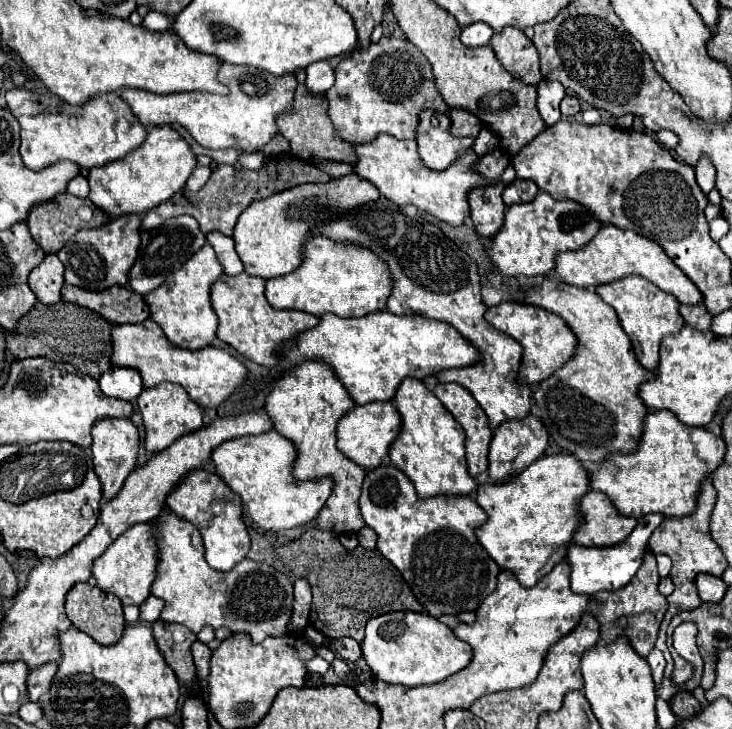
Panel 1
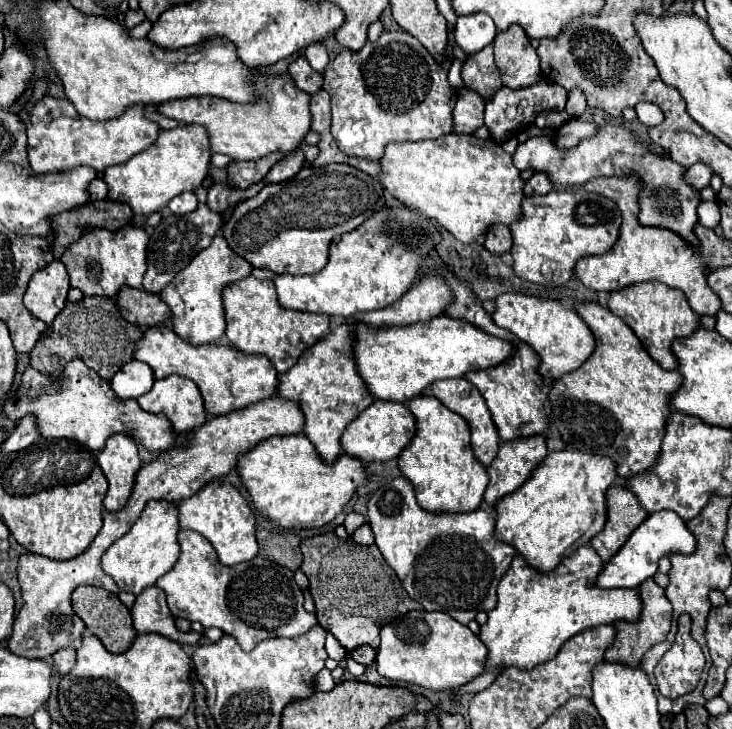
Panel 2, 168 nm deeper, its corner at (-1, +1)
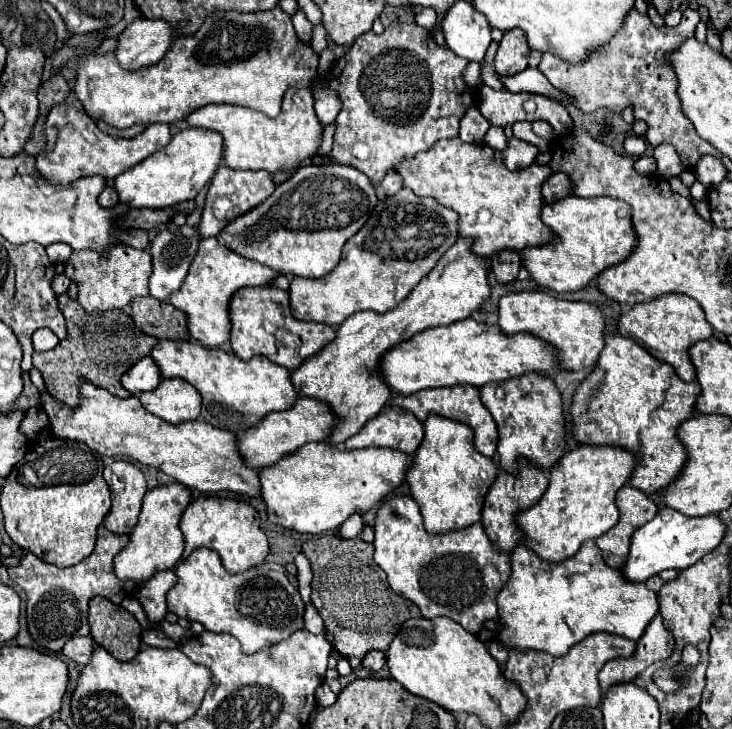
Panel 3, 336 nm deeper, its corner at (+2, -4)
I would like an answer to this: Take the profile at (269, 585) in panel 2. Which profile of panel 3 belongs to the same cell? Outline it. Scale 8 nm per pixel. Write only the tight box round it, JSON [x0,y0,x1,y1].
[167,551,305,653]

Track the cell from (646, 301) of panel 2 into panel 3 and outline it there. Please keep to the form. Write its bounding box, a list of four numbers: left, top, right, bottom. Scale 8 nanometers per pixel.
[619,293,713,383]

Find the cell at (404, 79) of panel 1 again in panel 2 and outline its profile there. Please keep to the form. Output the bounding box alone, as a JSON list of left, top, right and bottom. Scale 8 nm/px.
[324,30,456,160]

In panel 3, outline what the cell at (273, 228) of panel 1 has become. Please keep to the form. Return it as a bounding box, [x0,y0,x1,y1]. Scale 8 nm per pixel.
[217,163,375,277]

